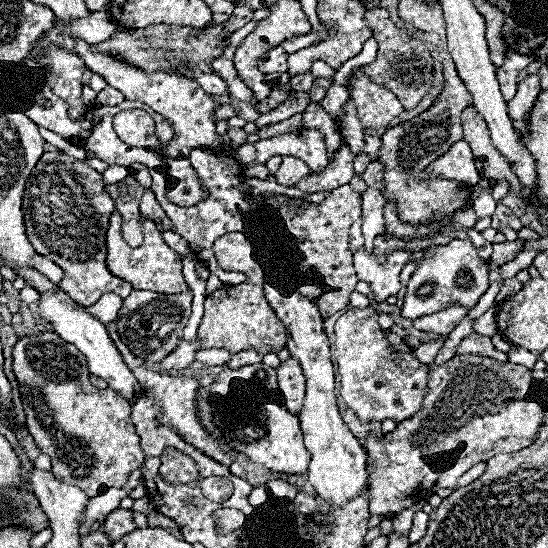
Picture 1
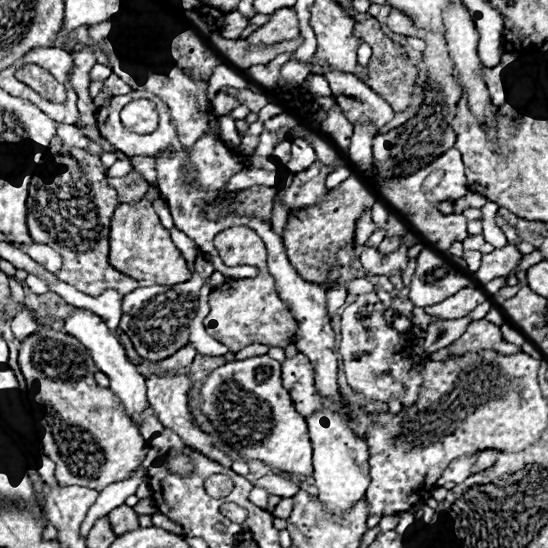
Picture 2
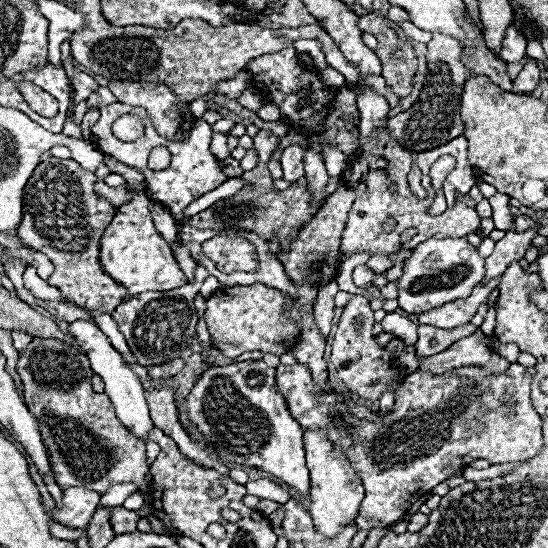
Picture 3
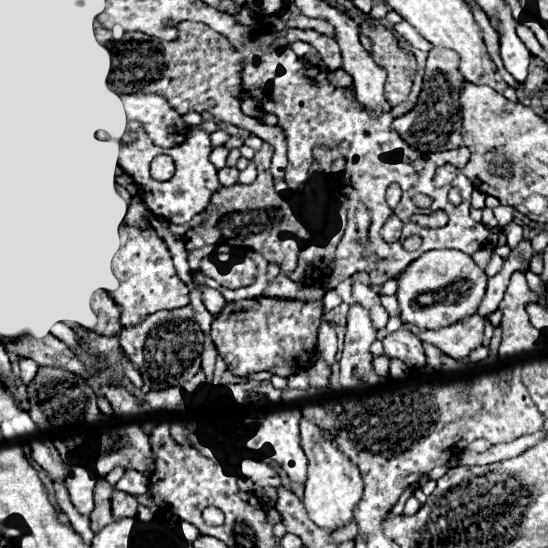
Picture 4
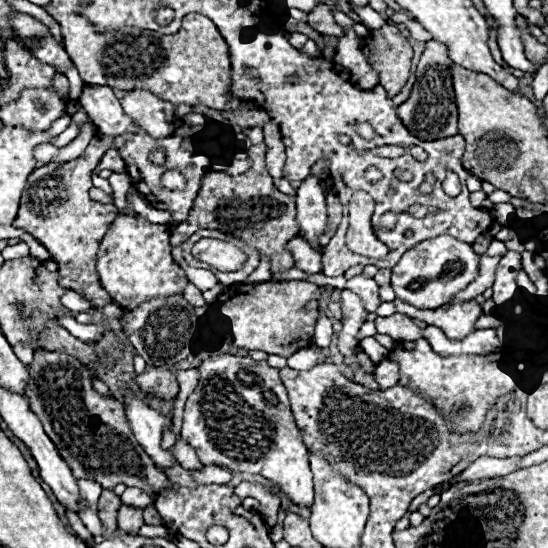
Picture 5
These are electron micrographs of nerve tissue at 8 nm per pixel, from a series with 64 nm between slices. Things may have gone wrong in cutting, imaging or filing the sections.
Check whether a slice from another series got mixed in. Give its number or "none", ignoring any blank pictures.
none

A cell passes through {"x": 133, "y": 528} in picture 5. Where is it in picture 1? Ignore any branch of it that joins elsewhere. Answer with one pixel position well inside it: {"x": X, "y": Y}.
{"x": 121, "y": 521}

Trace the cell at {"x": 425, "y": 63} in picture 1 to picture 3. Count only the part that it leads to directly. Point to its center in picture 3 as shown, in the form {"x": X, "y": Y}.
{"x": 400, "y": 69}

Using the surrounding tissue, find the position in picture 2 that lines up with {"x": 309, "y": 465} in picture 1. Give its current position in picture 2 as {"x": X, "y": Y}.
{"x": 314, "y": 459}

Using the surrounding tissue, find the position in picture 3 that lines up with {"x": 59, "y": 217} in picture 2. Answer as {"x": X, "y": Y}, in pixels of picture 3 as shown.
{"x": 53, "y": 224}

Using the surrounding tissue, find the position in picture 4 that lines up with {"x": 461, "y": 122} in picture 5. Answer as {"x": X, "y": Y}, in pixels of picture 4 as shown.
{"x": 464, "y": 133}

